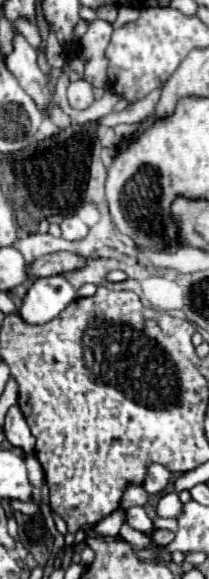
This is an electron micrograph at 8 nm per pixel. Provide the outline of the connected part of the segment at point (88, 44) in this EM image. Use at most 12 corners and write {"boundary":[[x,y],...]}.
{"boundary":[[92,21],[80,37],[84,79],[108,87],[106,45],[112,25]]}

